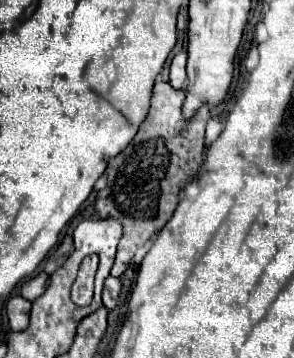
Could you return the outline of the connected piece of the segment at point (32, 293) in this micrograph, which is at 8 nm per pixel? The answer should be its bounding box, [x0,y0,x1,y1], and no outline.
[20,271,48,301]

